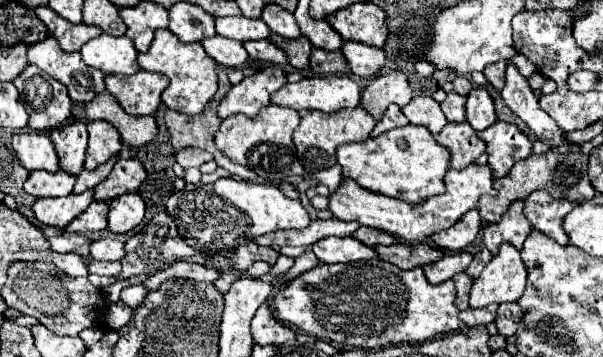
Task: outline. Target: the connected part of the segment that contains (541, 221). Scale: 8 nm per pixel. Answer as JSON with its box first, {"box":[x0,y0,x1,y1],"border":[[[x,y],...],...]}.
{"box":[523,190,579,244],"border":[[[535,190],[525,200],[523,214],[531,222],[535,230],[541,230],[543,234],[551,236],[559,244],[569,244],[569,238],[563,230],[563,218],[577,206],[579,202],[567,202],[567,200],[555,200],[545,190]]]}

